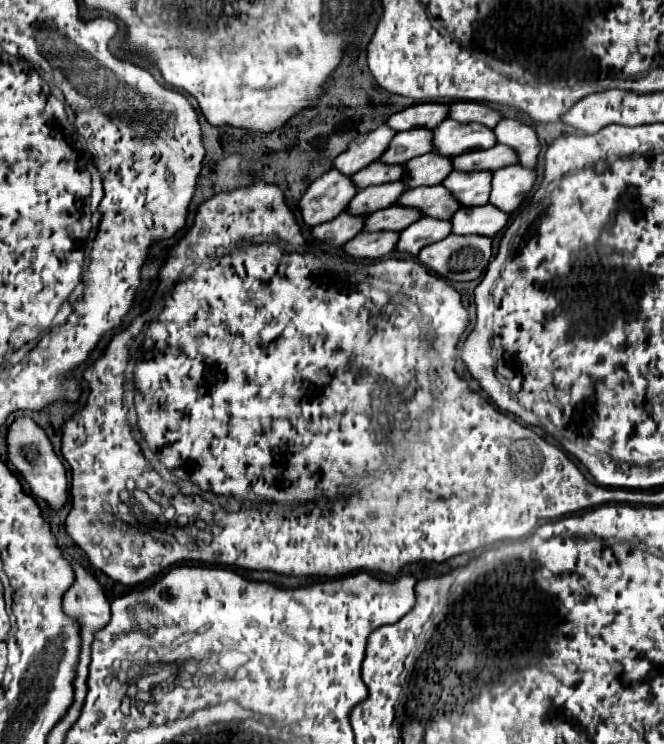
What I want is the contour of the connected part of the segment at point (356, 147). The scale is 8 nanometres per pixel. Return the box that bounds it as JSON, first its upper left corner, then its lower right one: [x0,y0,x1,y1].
[332,125,396,175]

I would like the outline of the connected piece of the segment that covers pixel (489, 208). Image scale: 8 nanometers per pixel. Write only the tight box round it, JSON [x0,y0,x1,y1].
[450,203,508,237]

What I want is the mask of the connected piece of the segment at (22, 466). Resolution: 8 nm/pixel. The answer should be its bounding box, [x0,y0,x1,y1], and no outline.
[8,417,68,511]

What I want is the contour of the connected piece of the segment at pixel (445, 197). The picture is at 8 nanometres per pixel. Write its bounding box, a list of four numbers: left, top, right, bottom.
[396,185,460,219]

